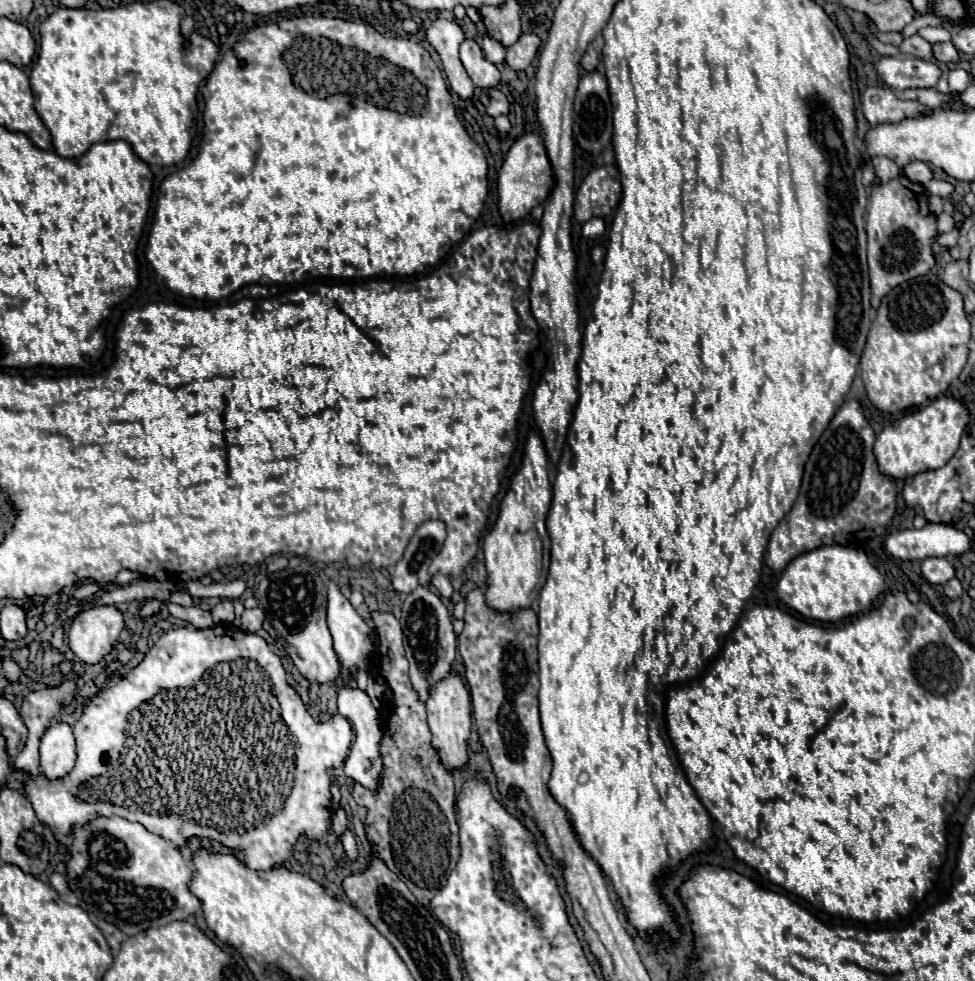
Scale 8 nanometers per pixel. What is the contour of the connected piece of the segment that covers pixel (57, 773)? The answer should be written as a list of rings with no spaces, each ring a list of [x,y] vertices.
[[[53,722],[41,738],[41,772],[49,780],[67,776],[75,766],[73,728],[65,722]]]

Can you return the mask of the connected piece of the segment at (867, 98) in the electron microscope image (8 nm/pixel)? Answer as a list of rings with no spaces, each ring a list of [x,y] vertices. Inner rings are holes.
[[[871,86],[865,90],[863,98],[863,114],[871,126],[885,122],[901,122],[905,118],[919,118],[929,114],[931,110],[915,100],[901,100],[893,94],[891,88]]]

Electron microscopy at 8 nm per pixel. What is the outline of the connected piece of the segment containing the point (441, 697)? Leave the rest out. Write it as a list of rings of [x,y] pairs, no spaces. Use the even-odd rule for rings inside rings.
[[[451,670],[447,678],[435,682],[429,688],[429,698],[427,698],[427,718],[429,718],[429,728],[433,734],[433,746],[439,750],[441,762],[445,768],[461,768],[469,756],[467,756],[467,738],[471,730],[471,698],[469,690],[463,684],[461,676]]]

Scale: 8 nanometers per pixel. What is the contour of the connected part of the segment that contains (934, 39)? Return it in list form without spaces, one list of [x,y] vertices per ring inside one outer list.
[[[927,26],[927,28],[921,28],[921,30],[919,30],[919,35],[932,45],[938,42],[951,40],[950,33],[945,30],[943,26]]]

